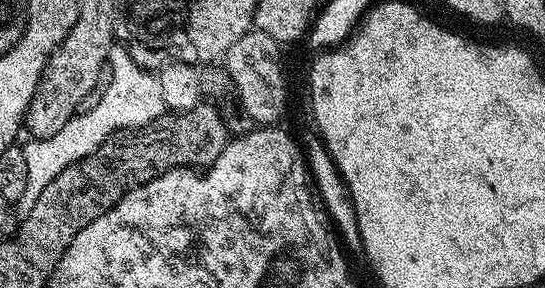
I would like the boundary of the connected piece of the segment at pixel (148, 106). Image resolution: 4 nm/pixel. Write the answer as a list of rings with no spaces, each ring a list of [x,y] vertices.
[[[123,61],[111,73],[110,84],[104,87],[101,88],[102,96],[100,91],[97,98],[85,110],[75,115],[64,129],[60,129],[60,133],[51,135],[49,139],[38,139],[38,159],[42,159],[42,171],[34,171],[34,179],[30,179],[30,187],[24,185],[24,193],[16,204],[19,212],[25,213],[32,209],[36,197],[44,193],[42,183],[46,183],[46,179],[56,178],[68,165],[78,163],[84,157],[91,155],[111,135],[119,134],[123,129],[148,127],[163,118],[167,106],[162,97],[161,82],[153,74],[143,71],[134,63]]]

